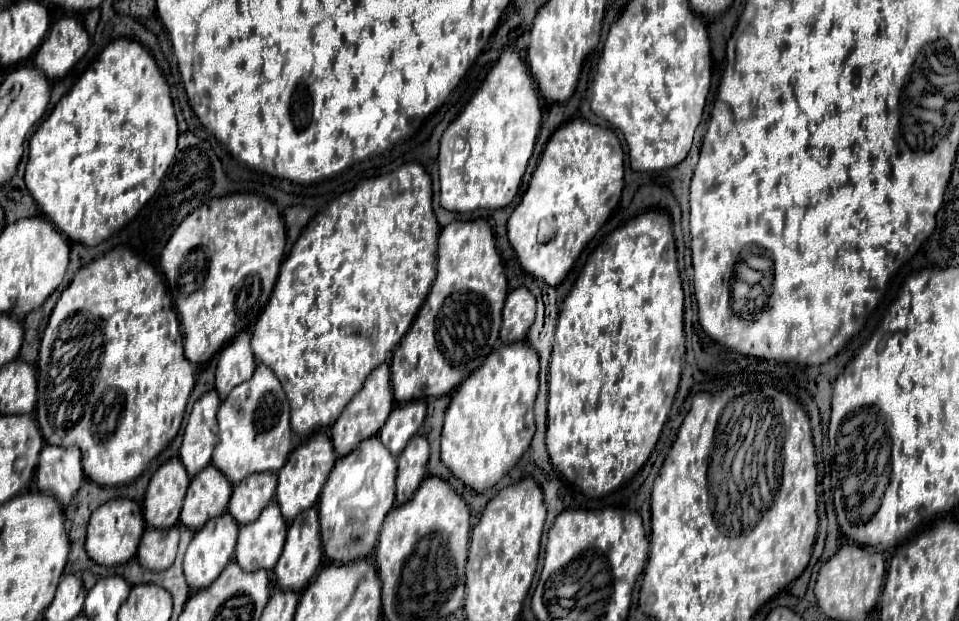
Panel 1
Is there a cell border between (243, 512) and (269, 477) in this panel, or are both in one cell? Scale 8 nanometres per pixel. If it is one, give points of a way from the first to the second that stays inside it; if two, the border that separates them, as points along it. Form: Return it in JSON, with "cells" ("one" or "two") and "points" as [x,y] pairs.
{"cells":"one","points":[[263,499]]}

